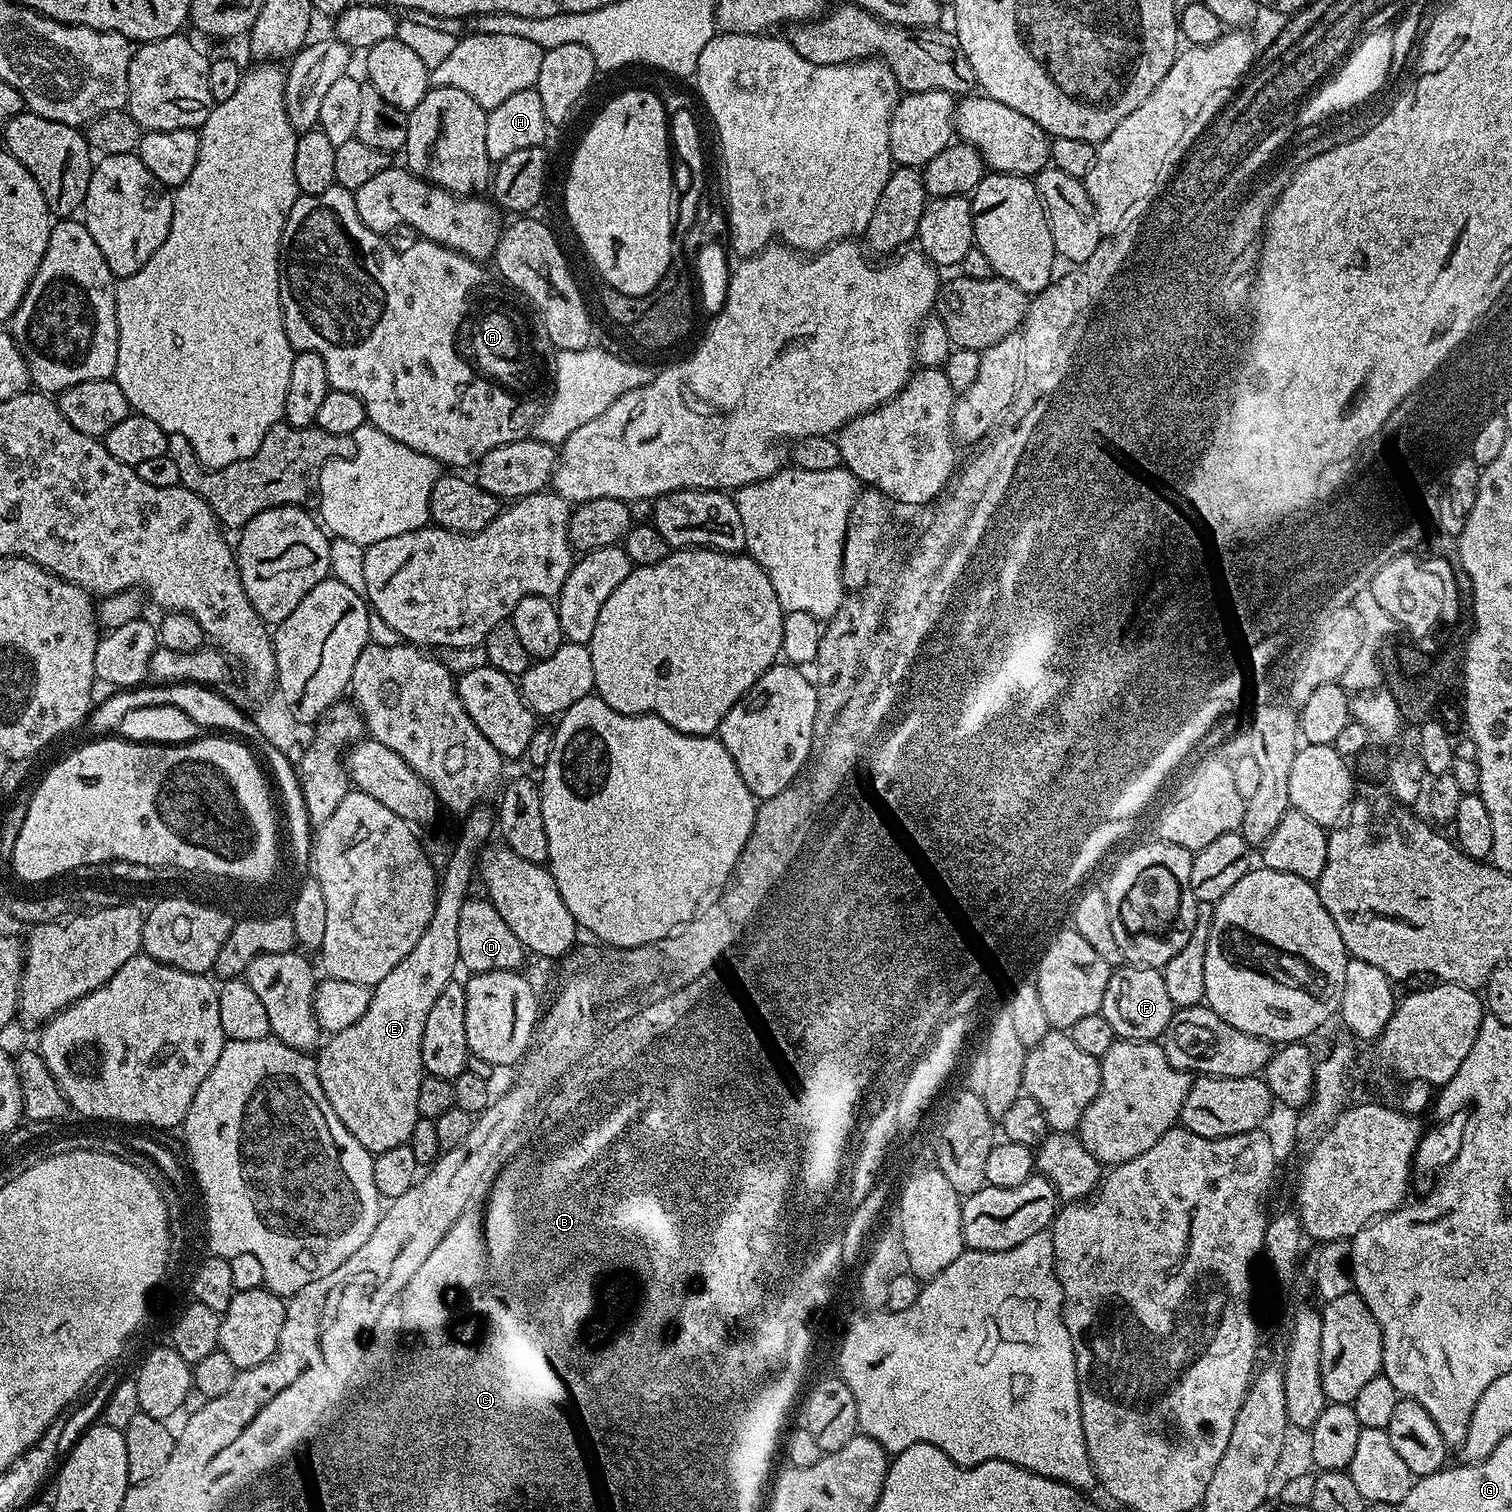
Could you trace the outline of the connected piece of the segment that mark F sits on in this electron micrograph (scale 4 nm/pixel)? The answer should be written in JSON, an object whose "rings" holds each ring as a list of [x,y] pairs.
{"rings":[[[1120,966],[1109,975],[1100,1012],[1106,1018],[1106,1022],[1114,1026],[1119,1039],[1159,1041],[1166,1026],[1170,1026],[1173,1011],[1174,1006],[1170,1002],[1170,994],[1166,990],[1161,969]]]}

